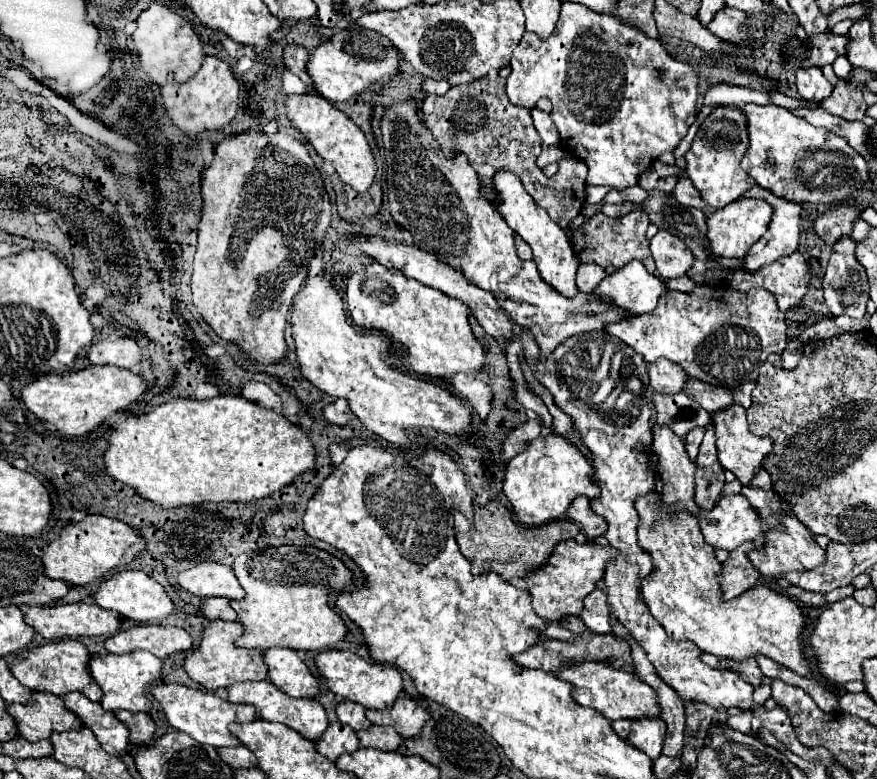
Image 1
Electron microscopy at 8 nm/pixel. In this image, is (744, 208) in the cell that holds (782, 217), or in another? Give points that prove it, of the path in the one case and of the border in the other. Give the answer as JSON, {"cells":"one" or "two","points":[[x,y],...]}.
{"cells":"two","points":[[741,258],[748,255],[753,243],[757,243],[762,236],[765,236],[772,219],[772,207],[767,201],[764,199],[743,198]]}

